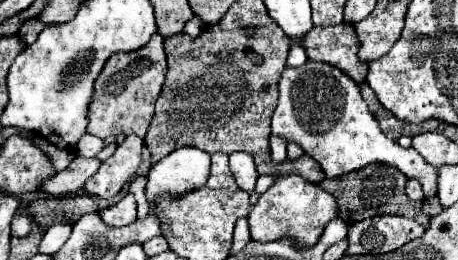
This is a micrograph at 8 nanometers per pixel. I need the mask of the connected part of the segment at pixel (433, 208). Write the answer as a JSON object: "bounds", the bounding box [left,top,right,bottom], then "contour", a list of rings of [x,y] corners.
{"bounds":[422,197,442,217],"contour":[[[426,197],[424,203],[422,203],[422,211],[424,211],[424,215],[428,215],[428,217],[436,217],[436,215],[442,211],[442,205],[440,205],[438,197]]]}

